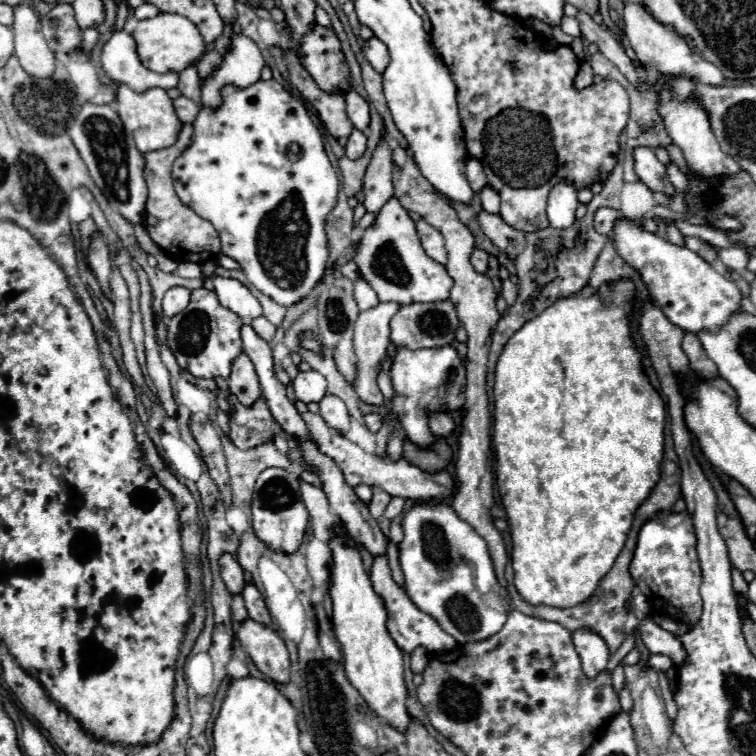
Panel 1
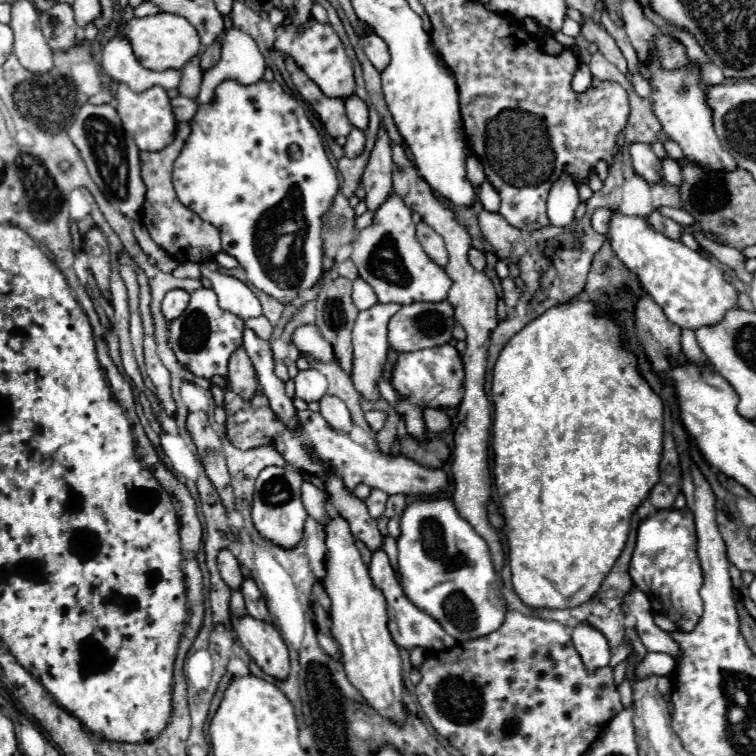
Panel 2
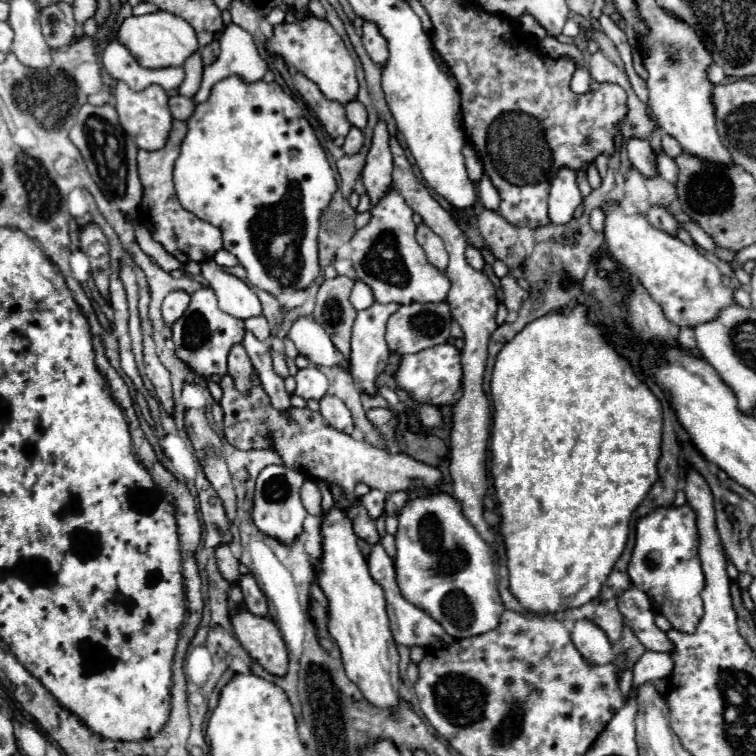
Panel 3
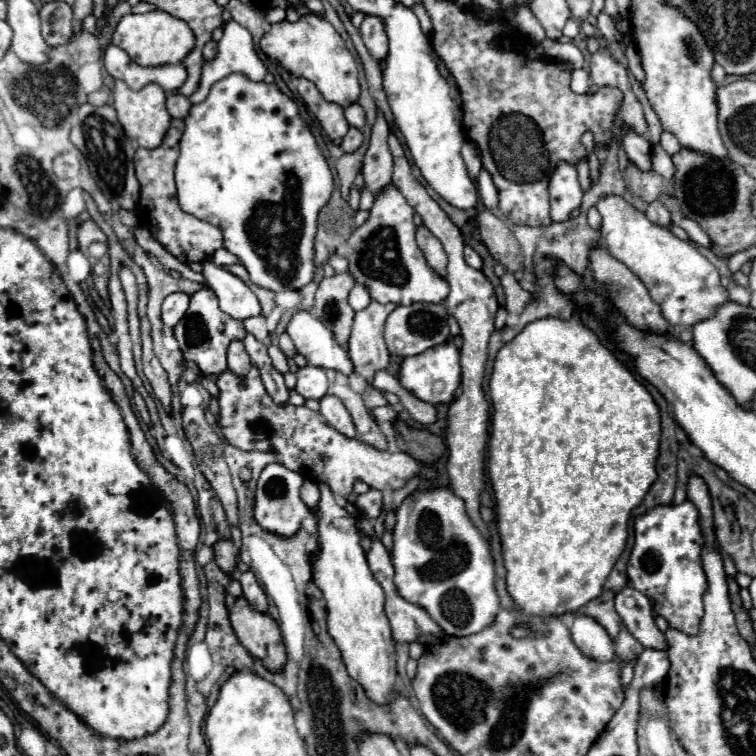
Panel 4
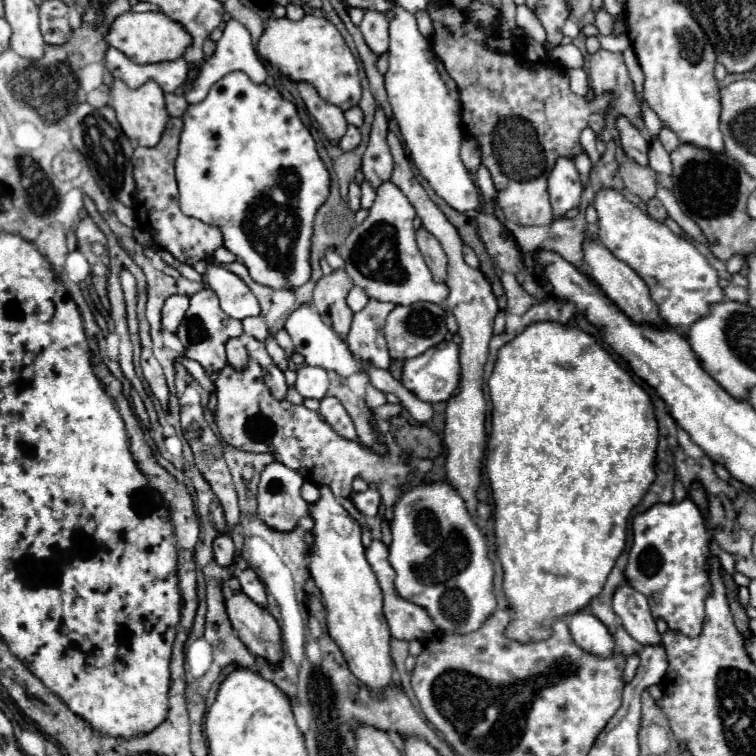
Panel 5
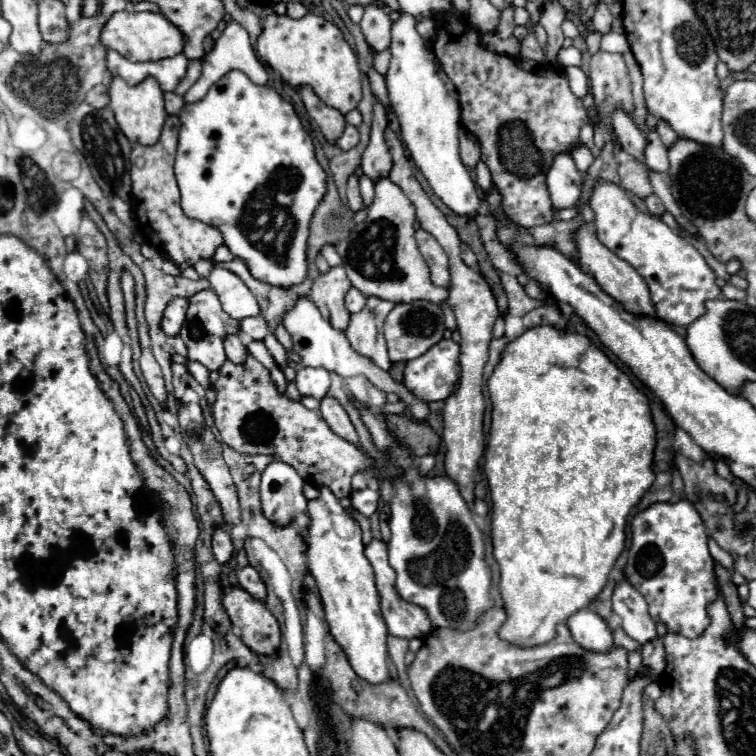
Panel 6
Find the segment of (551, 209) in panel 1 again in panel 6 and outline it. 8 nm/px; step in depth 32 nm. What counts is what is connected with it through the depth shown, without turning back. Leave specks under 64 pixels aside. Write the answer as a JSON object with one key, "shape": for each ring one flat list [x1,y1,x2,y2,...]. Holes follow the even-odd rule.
{"shape":[[558,154,548,172,548,192,554,210,578,206,582,192,582,176,570,154]]}

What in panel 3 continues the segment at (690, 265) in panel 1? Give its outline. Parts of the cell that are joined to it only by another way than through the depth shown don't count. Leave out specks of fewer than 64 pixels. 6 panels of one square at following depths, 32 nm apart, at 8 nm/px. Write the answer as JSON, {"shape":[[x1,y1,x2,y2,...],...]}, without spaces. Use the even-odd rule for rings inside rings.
{"shape":[[610,202,602,206,602,210,606,212,604,242,608,244,612,258,640,280,672,324,696,328,696,324,716,320,728,304,734,304,734,290,722,282,720,270,696,248,656,230,642,214,628,216,618,202]]}

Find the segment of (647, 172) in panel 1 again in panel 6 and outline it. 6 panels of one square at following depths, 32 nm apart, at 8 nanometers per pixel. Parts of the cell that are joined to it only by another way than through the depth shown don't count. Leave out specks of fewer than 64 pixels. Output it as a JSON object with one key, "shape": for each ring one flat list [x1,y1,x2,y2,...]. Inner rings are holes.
{"shape":[[616,110,612,114,612,122,614,122,614,130,616,130,616,136,618,136,622,150,626,150,638,162,644,162,646,138,640,132,640,128,634,124,634,120,628,114,624,114,622,110]]}

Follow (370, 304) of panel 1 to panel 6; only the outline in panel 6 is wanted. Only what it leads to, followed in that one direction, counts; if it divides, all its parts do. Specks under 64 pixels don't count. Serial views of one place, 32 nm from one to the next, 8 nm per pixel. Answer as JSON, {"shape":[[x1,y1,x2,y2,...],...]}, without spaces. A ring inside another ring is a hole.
{"shape":[[350,288,350,292,346,294,346,308,350,312,360,312,364,304,366,304,366,296,358,288]]}

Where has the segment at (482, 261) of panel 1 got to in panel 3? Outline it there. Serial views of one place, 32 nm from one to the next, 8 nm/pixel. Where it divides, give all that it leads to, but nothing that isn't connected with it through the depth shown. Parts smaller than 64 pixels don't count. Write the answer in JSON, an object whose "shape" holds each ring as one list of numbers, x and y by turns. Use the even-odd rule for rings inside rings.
{"shape":[[468,246,468,250,466,250,466,260,468,260,468,264,470,264,472,268,476,268,476,270,482,270,482,268,484,268,484,258,482,258,480,250,476,250,474,246]]}

